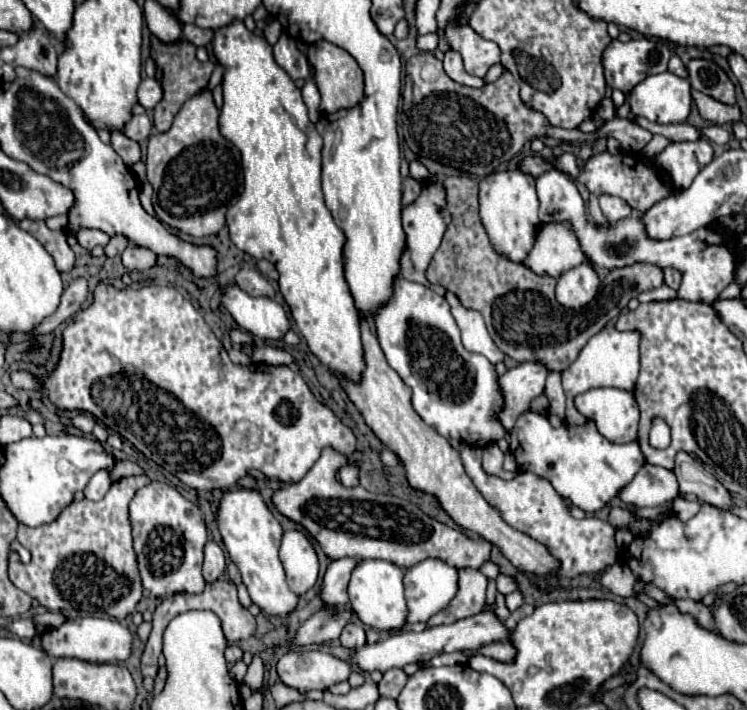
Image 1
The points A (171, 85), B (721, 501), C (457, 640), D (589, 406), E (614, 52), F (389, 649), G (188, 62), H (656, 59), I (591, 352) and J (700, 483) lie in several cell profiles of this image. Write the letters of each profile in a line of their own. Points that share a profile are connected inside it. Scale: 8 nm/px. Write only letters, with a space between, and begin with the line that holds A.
A G
B J
C F
D
E H
I

